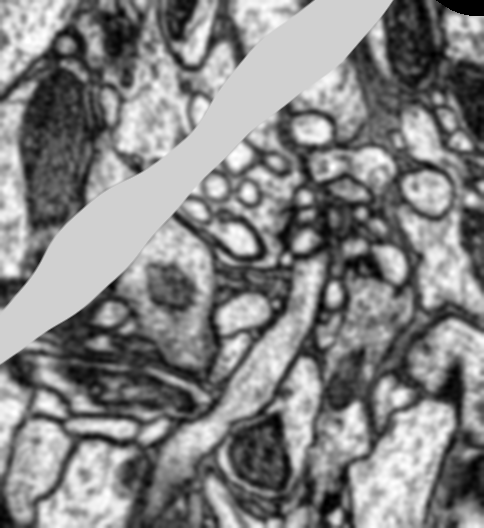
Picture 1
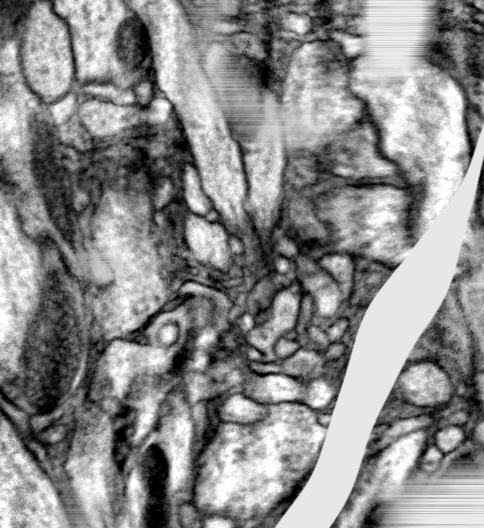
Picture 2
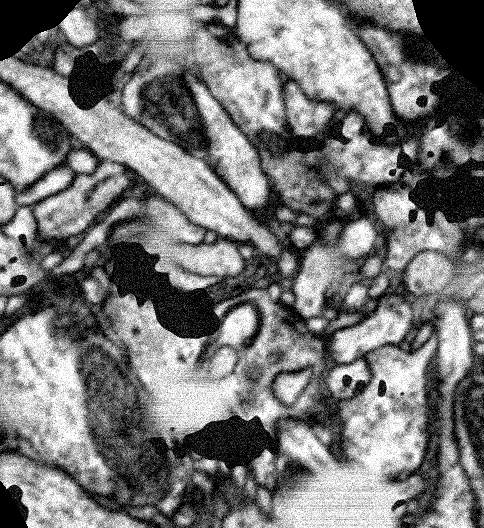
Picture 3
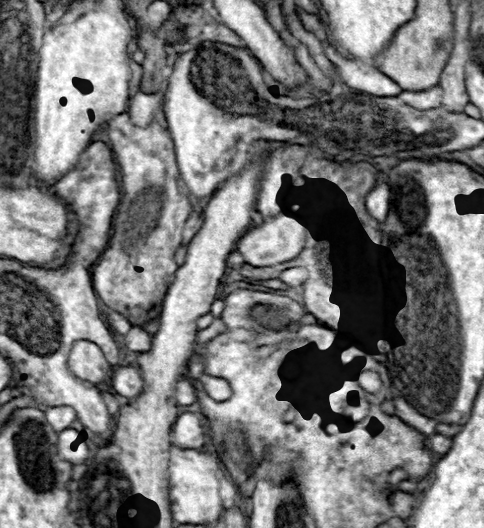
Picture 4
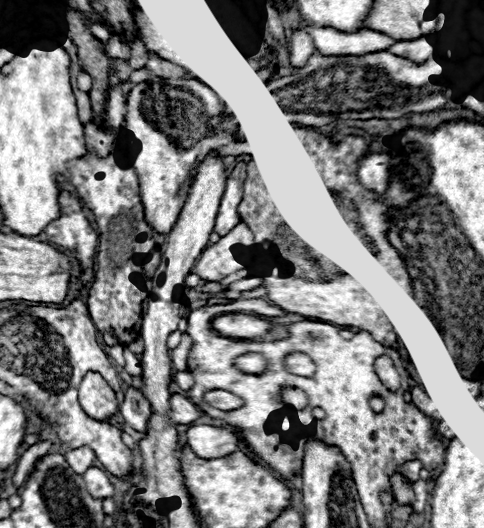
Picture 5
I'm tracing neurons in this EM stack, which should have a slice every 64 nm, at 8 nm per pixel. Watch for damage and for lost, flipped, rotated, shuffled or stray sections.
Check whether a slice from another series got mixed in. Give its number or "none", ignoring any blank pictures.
none

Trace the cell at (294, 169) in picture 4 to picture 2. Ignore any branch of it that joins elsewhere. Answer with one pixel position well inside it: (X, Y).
(195, 202)

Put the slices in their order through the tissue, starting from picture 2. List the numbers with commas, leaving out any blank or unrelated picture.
2, 3, 1, 5, 4

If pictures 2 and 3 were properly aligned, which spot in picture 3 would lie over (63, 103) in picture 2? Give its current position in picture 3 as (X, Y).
(23, 220)

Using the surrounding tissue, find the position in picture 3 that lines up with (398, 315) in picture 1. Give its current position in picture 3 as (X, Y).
(349, 197)

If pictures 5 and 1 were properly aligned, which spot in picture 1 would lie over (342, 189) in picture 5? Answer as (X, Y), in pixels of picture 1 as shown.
(153, 314)

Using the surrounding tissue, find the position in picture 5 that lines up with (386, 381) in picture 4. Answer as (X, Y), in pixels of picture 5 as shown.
(399, 366)

